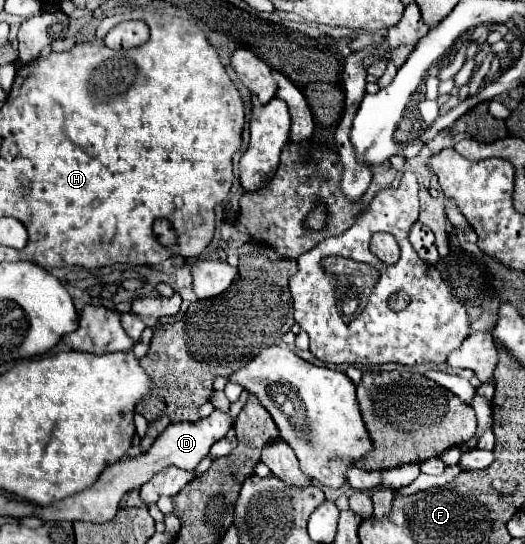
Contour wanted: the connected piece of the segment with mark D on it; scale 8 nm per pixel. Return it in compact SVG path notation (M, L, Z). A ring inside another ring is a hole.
M213 411L209 417L205 417L203 421L197 423L175 423L169 425L165 429L165 433L161 433L155 441L155 445L151 447L149 453L137 455L135 459L123 459L117 465L111 465L109 469L103 471L103 475L85 491L75 493L71 497L65 497L57 503L51 503L47 507L35 507L33 517L41 519L41 521L91 521L91 523L107 523L115 517L115 513L119 511L119 503L123 499L125 493L129 493L131 489L141 487L145 481L151 479L153 473L165 469L167 465L175 465L179 469L195 469L199 465L199 461L209 453L211 445L219 439L223 439L227 435L227 431L231 429L231 417L229 413L223 411Z

